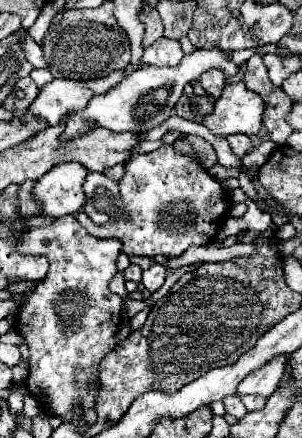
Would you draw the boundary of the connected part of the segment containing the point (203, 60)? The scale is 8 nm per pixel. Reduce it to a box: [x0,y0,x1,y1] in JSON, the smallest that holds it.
[63,48,239,138]

